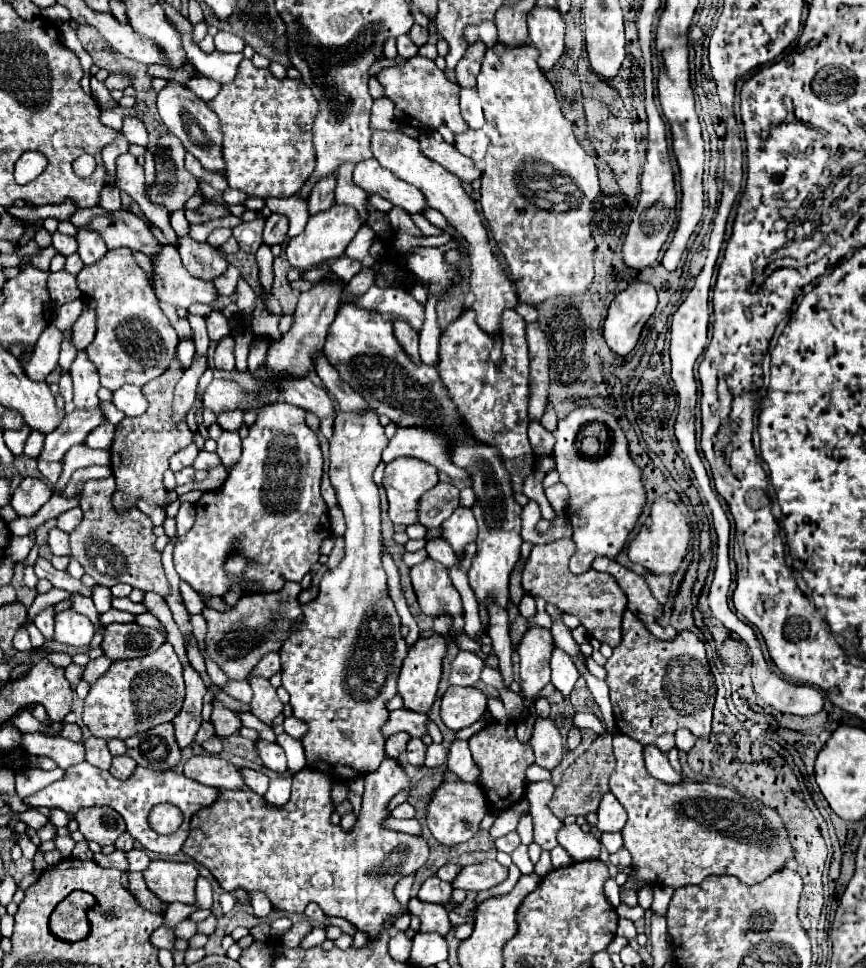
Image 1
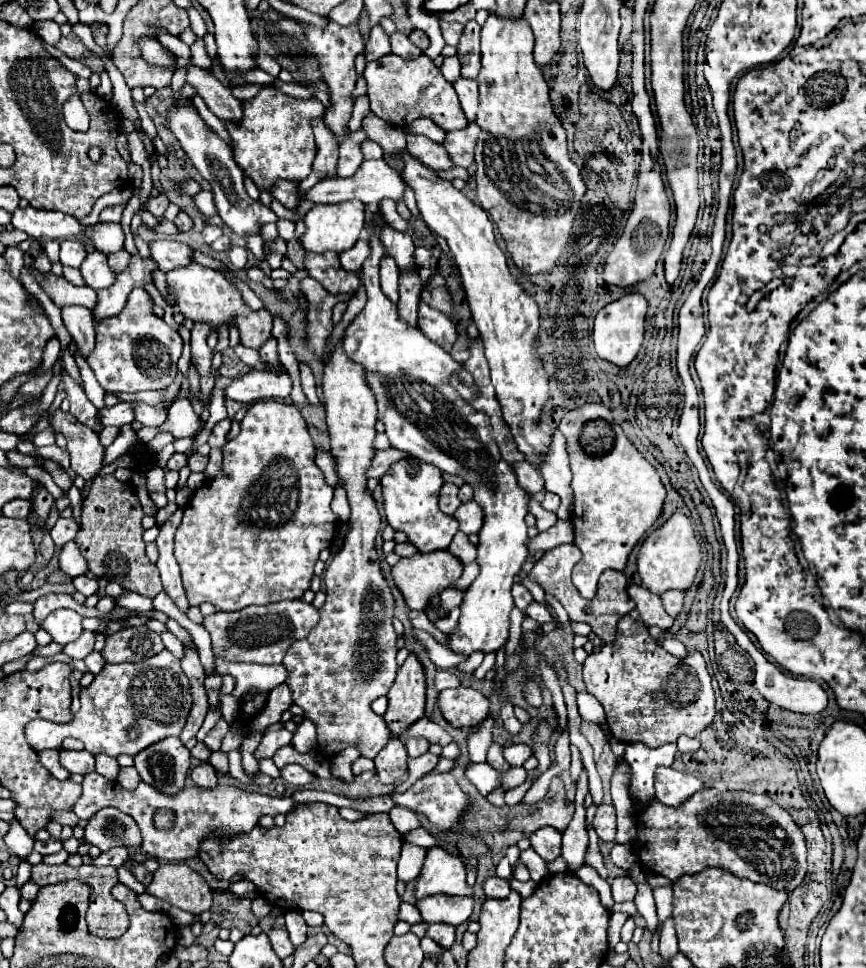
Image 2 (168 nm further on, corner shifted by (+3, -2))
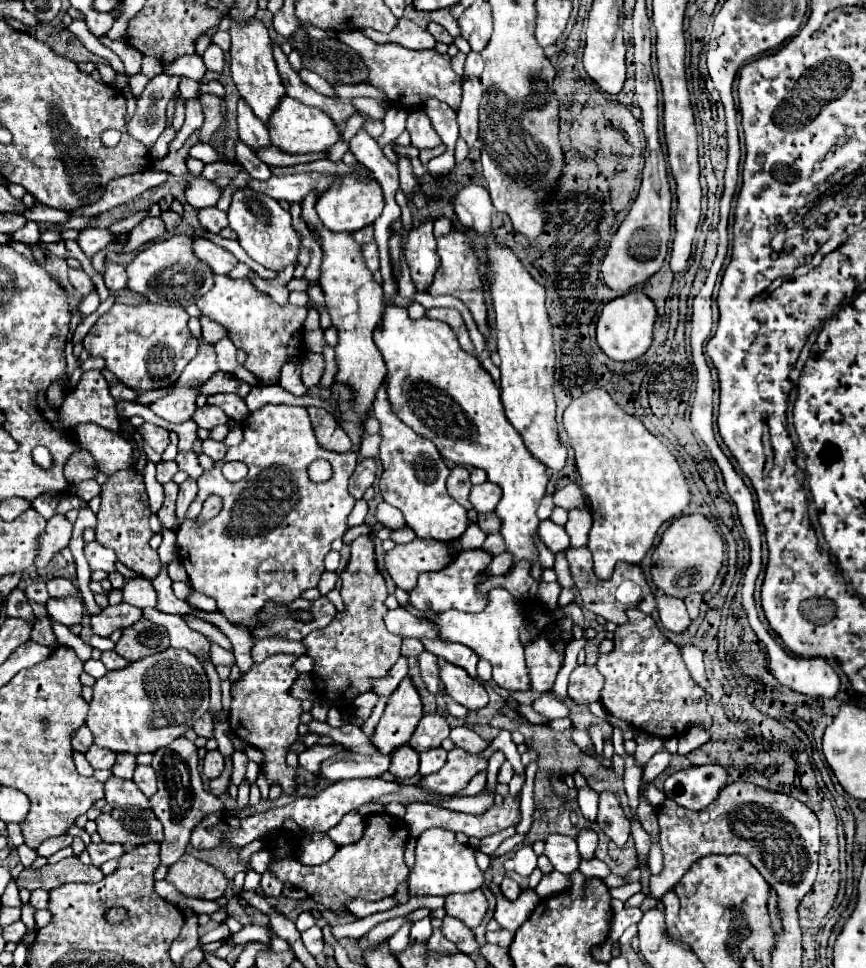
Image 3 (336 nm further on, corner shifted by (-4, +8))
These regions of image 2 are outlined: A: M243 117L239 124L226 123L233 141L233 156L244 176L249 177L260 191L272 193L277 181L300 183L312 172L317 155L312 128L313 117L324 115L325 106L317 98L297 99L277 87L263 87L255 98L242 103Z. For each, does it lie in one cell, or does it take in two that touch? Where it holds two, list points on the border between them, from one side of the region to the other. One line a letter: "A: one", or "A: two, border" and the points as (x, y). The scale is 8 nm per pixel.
A: one

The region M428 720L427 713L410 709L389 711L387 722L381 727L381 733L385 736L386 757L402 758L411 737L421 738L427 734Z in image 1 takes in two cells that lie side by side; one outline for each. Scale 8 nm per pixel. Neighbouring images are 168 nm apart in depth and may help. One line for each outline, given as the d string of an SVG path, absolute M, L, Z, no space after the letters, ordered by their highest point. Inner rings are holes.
M399 708L389 711L387 722L381 727L381 733L385 738L400 732L408 733L413 738L421 738L423 734L427 734L428 720L427 713Z
M404 732L391 734L389 738L385 738L386 757L394 759L402 758L410 739L410 734Z

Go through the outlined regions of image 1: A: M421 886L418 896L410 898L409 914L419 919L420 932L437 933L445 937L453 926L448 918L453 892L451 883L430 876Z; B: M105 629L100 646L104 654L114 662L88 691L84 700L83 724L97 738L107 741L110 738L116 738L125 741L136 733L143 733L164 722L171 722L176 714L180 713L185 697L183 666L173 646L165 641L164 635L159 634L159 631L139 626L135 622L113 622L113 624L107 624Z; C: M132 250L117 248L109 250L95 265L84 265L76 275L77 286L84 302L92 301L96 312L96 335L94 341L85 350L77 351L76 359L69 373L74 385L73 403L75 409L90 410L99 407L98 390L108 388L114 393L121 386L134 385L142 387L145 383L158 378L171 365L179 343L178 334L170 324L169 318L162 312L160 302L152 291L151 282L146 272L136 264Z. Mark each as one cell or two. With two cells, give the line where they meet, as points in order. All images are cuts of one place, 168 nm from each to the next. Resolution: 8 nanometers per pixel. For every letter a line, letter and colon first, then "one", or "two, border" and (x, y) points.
A: two, border (417, 897), (424, 902), (434, 902), (447, 907)
B: two, border (165, 641), (154, 651), (145, 655), (114, 661)
C: two, border (85, 350), (87, 359), (97, 372), (101, 386)

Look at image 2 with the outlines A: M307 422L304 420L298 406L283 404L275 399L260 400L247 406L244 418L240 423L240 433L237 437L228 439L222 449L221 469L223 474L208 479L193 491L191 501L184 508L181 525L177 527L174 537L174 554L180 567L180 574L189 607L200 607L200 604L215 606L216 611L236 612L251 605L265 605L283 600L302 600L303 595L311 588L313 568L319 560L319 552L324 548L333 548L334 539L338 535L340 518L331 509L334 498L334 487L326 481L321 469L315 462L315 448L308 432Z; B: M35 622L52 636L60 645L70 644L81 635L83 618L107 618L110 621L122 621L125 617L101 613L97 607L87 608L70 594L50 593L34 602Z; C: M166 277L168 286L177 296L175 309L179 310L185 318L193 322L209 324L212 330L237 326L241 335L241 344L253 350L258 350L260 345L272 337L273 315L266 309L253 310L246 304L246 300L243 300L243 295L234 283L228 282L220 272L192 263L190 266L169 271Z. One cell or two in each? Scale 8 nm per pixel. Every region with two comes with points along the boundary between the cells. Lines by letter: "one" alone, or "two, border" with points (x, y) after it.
A: one
B: two, border (82, 618), (76, 611), (69, 608), (60, 608), (51, 611), (42, 620), (41, 624)
C: one

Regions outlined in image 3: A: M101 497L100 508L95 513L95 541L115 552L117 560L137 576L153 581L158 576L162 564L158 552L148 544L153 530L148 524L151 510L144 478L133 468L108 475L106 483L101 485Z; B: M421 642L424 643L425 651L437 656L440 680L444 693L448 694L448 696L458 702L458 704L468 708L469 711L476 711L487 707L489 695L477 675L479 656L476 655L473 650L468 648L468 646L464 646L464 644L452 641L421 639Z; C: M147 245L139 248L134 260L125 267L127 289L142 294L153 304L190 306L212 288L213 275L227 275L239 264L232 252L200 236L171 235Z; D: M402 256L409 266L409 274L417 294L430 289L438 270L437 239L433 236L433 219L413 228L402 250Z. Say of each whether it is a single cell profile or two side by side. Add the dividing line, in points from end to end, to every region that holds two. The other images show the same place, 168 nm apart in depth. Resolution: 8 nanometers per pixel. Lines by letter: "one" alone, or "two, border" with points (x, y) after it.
A: one
B: two, border (437, 657), (443, 657), (447, 661), (460, 665), (470, 675), (478, 679)
C: two, border (191, 237), (189, 243), (191, 253), (199, 261), (203, 262), (213, 274)
D: one

